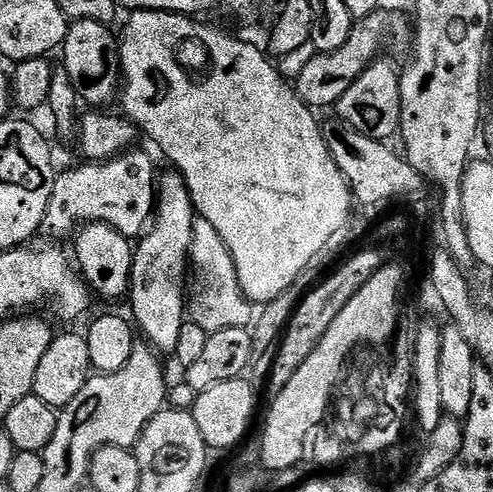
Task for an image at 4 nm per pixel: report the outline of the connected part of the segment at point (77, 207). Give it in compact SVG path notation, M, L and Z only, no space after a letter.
M131 148L109 162L87 161L84 166L74 166L57 175L52 188L52 200L48 200L48 212L42 221L41 233L50 240L69 239L83 224L104 222L116 228L125 238L137 239L149 227L156 209L156 183L159 171L154 171L154 162L139 148Z

